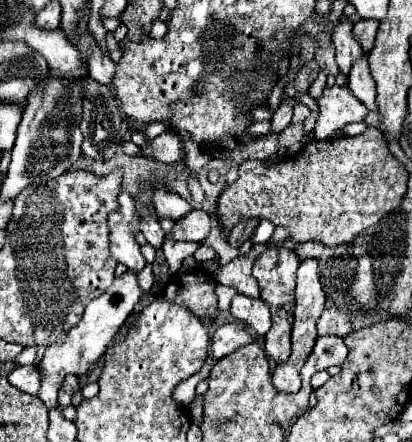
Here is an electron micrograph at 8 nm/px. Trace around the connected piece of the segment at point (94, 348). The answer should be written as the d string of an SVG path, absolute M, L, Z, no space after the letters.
M125 272L123 276L115 278L115 282L95 300L91 300L83 312L81 322L71 328L67 334L67 340L63 344L51 344L45 350L45 356L39 364L39 378L41 378L41 388L39 388L39 398L47 404L47 408L57 406L57 396L59 388L65 380L65 376L87 376L91 370L95 370L99 358L103 356L107 344L113 340L117 330L123 326L123 322L129 318L133 312L135 304L143 296L139 284L137 284L137 274L135 272Z

